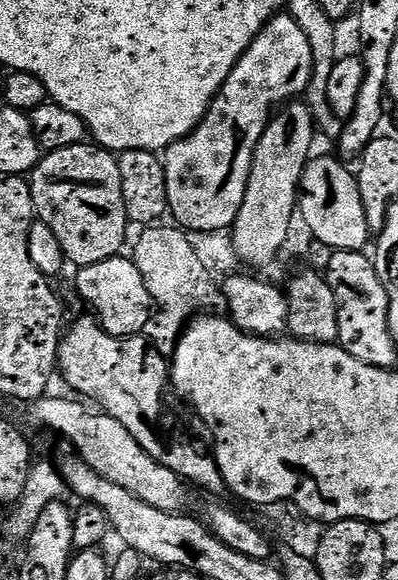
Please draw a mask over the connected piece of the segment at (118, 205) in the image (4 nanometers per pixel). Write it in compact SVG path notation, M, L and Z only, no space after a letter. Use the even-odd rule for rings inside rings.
M88 141L47 152L31 171L30 182L39 222L54 229L69 264L89 267L123 252L130 220L122 197L120 160L113 152Z

